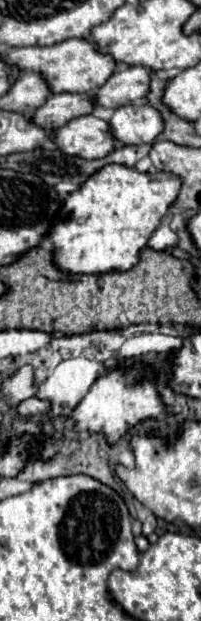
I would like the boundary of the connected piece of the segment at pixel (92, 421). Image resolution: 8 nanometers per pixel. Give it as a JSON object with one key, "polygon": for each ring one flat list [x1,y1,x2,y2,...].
{"polygon":[[133,367,129,371,113,369,113,371,107,371,103,377,99,377,89,389,83,403,79,403,73,409,75,429,103,433,111,443,115,443,135,423,149,417,157,417,163,411,163,403,151,381,137,381,139,373,141,373,141,367]]}

